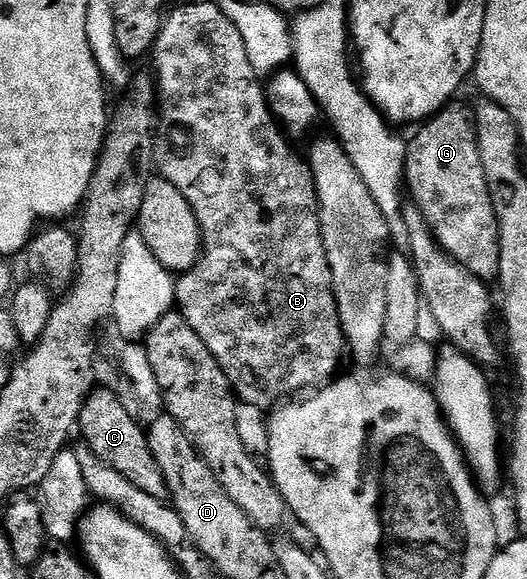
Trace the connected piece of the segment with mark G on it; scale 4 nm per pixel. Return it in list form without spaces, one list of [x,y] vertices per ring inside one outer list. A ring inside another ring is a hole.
[[[457,103],[442,108],[416,129],[417,137],[408,141],[403,180],[408,195],[409,192],[413,195],[412,203],[425,215],[425,222],[437,243],[467,270],[489,282],[497,276],[501,261],[497,211],[493,208],[493,196],[485,176],[475,120],[469,117],[463,105]]]

